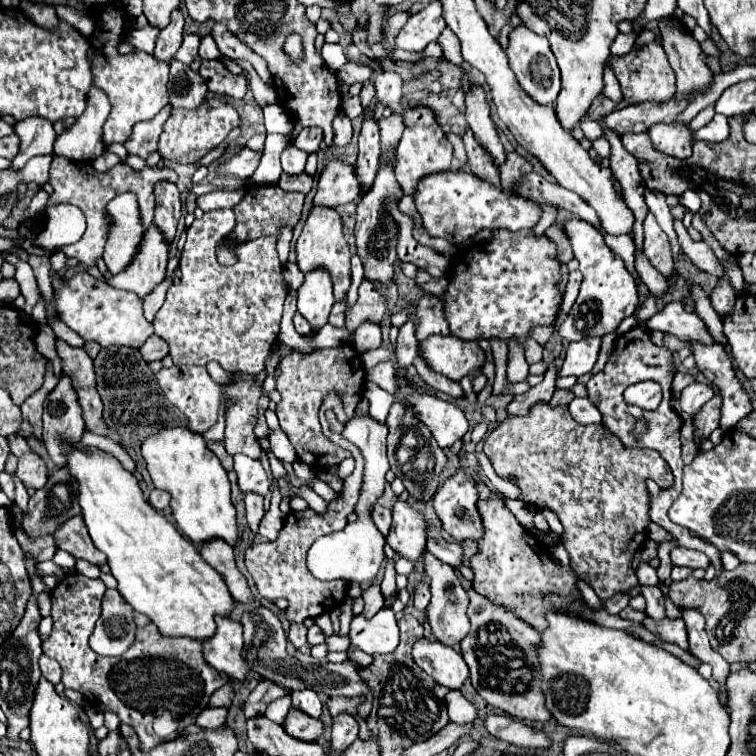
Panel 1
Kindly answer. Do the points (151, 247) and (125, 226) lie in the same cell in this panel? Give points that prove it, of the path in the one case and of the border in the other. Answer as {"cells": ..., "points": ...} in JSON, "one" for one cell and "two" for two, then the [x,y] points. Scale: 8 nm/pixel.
{"cells":"two","points":[[112,276],[118,275],[129,266],[131,259],[134,258],[135,253],[138,251],[139,243],[142,242],[145,229]]}

